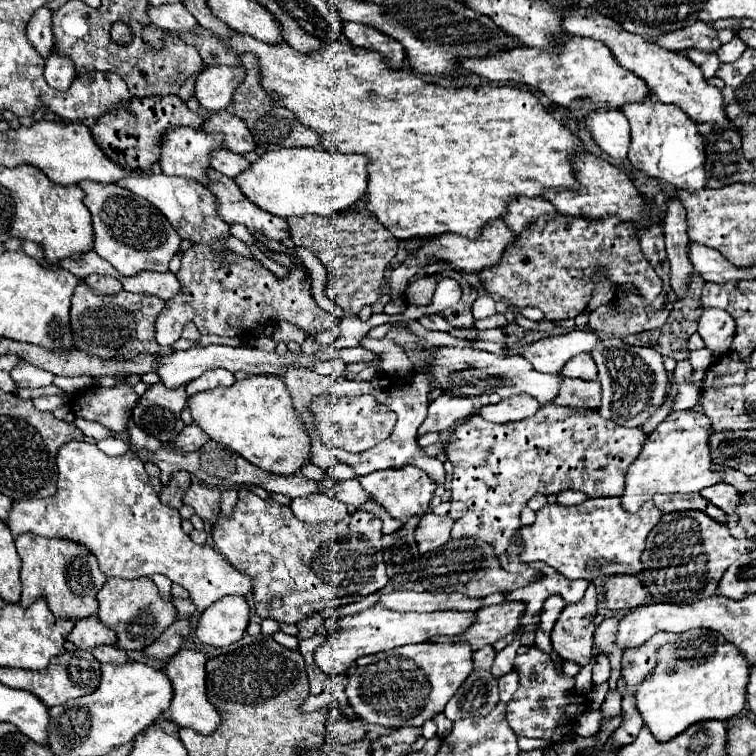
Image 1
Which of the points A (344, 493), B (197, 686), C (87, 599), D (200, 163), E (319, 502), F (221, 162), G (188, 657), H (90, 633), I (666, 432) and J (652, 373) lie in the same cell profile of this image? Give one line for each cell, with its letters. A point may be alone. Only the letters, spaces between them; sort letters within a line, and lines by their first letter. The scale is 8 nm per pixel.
A
B G
C
D
E
F
H
I
J

